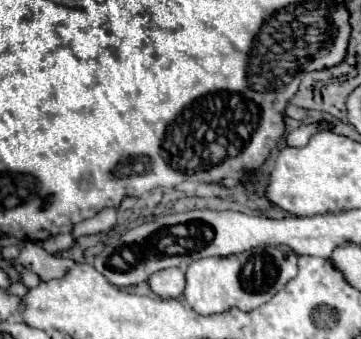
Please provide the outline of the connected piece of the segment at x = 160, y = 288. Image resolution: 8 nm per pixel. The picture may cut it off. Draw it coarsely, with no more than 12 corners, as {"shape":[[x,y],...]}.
{"shape":[[162,269],[148,279],[162,299],[178,299],[186,283],[184,271]]}

